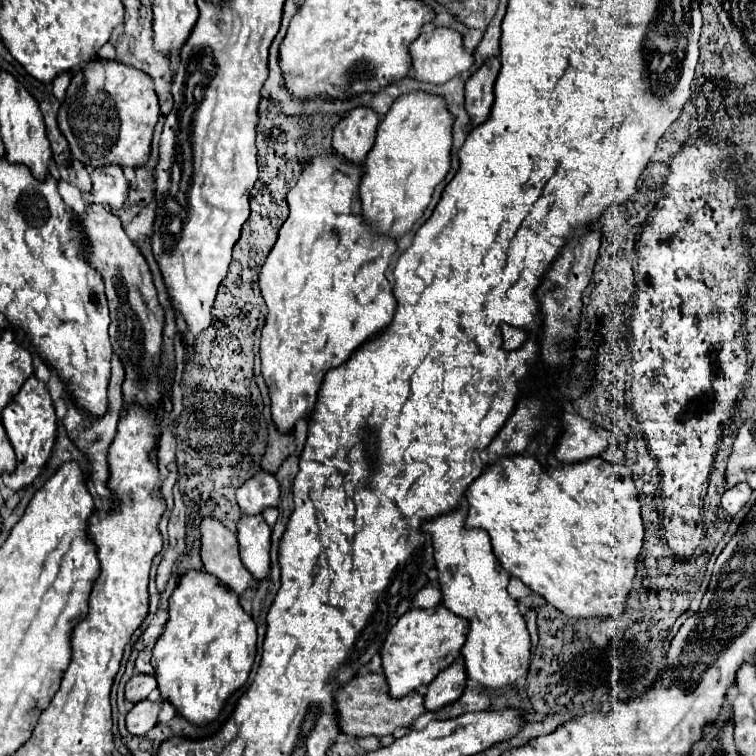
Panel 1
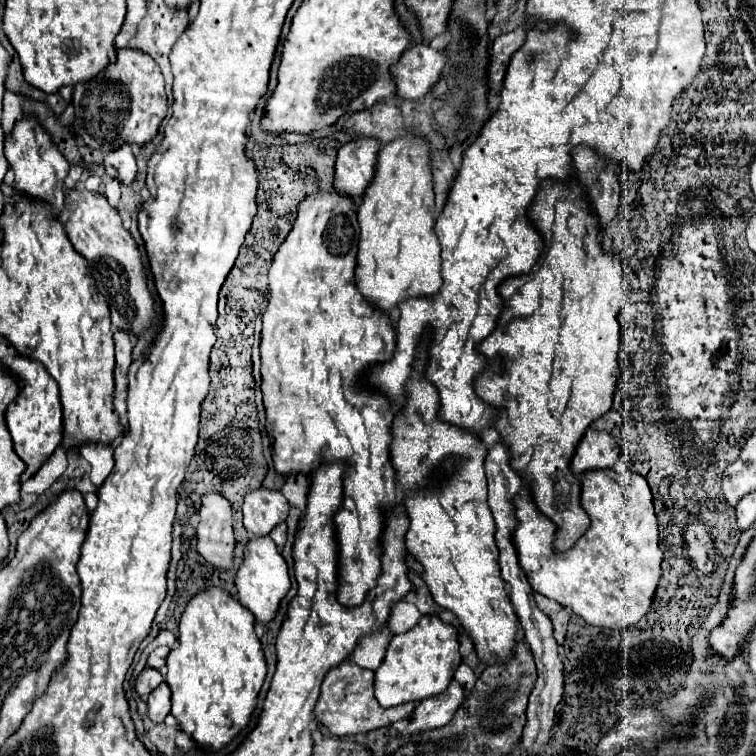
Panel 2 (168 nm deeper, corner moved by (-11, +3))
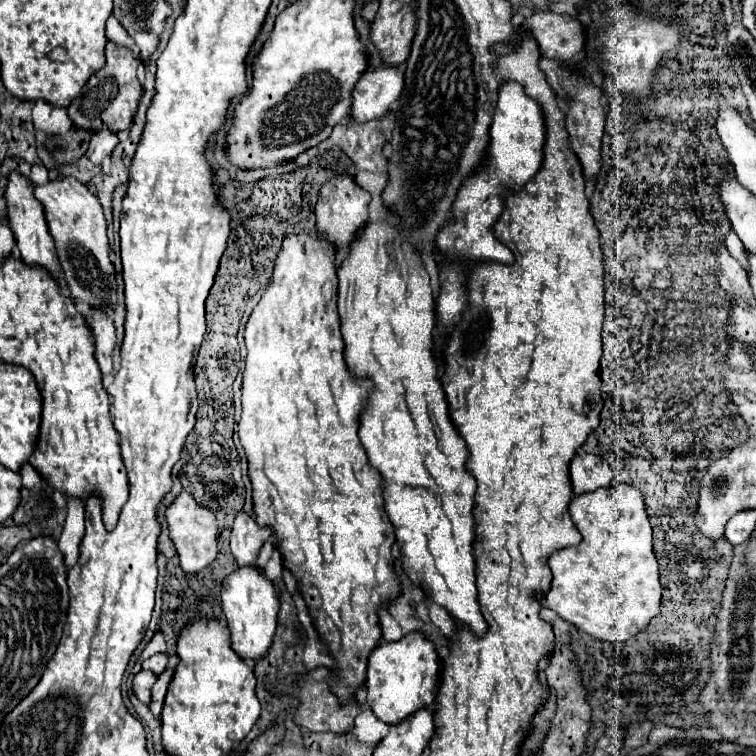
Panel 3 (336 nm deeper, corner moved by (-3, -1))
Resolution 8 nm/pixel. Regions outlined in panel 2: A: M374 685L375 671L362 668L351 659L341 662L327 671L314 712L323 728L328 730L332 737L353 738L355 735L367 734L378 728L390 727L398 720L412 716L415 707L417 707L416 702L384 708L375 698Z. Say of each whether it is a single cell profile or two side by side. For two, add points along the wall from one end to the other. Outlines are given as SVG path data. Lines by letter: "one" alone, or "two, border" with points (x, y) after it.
A: one

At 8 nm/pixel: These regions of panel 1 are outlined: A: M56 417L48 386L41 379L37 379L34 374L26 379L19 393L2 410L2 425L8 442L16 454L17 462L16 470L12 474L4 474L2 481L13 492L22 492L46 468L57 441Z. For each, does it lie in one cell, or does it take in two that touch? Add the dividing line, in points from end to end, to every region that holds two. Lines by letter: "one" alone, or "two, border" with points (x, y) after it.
A: one

